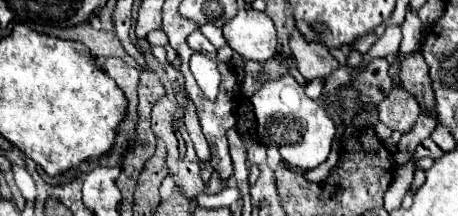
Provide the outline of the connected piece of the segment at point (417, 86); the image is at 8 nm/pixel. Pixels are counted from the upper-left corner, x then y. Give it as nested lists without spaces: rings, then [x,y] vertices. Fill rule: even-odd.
[[[414,51],[412,55],[404,57],[402,69],[400,69],[400,81],[402,81],[402,87],[416,97],[418,105],[422,109],[428,109],[428,113],[436,117],[436,99],[428,77],[428,65],[420,55],[420,51]]]

